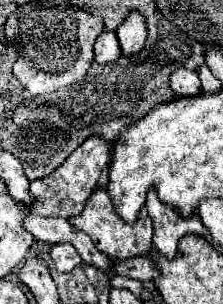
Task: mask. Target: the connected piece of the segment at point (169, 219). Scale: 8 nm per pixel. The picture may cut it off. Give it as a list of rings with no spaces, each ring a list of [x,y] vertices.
[[[151,189],[147,195],[147,211],[153,219],[153,247],[167,259],[173,259],[177,255],[177,243],[183,235],[205,235],[203,223],[199,221],[197,213],[183,217],[175,207],[165,205],[157,197],[155,189]]]

